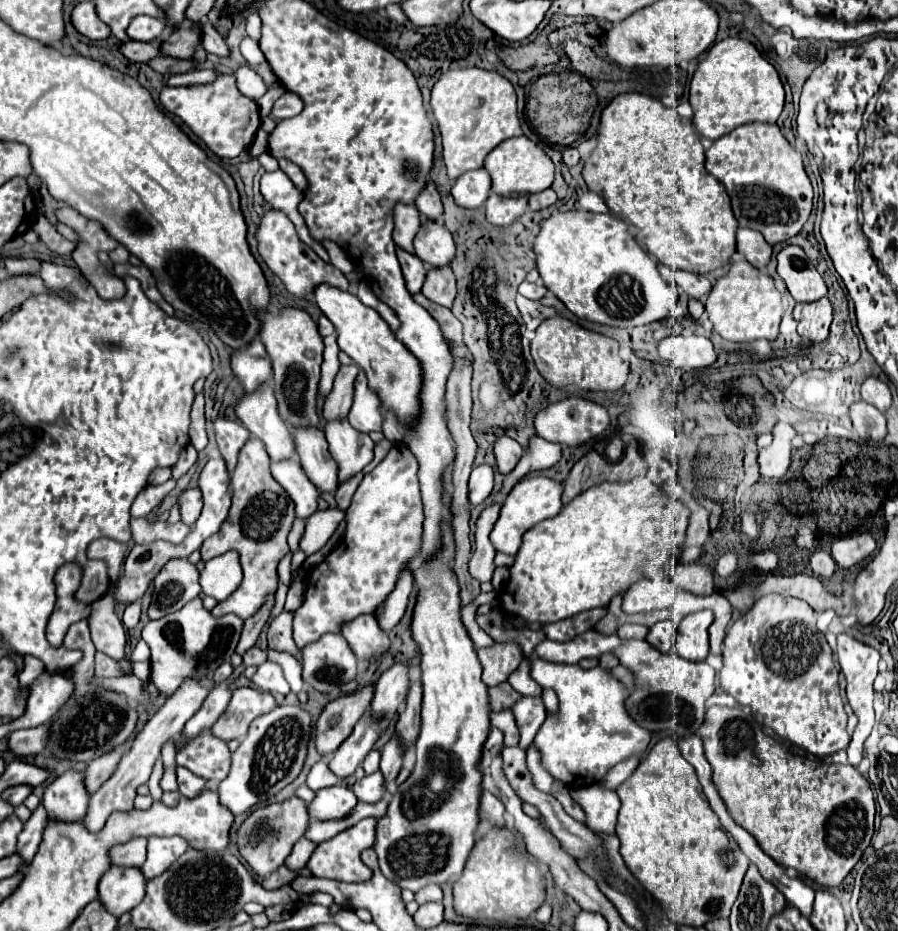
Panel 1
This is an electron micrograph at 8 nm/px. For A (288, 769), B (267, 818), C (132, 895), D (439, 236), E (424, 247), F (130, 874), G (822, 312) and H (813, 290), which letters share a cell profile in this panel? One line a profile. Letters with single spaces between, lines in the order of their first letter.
A
B
C F
D E
G
H

